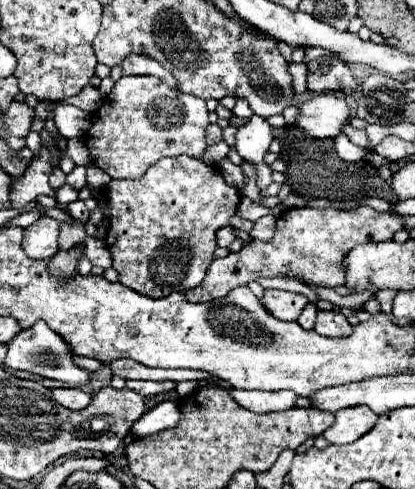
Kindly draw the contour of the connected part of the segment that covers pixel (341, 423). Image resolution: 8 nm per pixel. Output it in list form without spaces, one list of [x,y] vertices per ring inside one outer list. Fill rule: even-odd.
[[[347,407],[335,413],[335,423],[323,433],[323,437],[333,445],[347,445],[363,437],[377,423],[377,415],[365,407]]]

